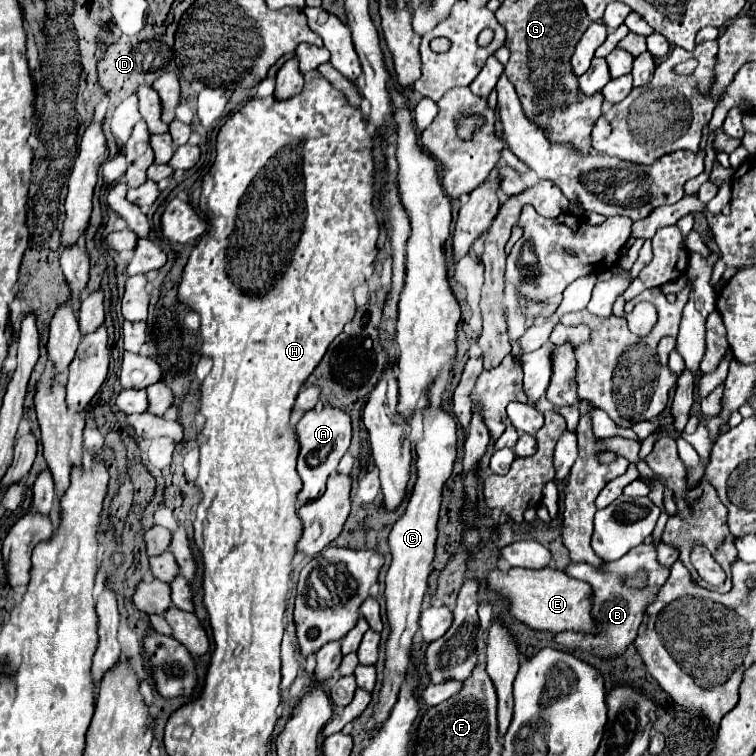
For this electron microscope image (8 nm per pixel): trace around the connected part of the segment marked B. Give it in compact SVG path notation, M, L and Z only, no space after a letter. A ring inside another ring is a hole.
M638 545L630 549L622 559L604 563L600 569L592 567L590 563L574 563L570 561L564 569L570 577L582 579L588 585L592 585L592 617L594 617L594 627L596 633L576 633L576 631L562 631L554 633L554 641L564 647L580 649L586 653L592 653L600 659L614 659L626 651L628 645L634 643L634 637L638 633L638 627L642 623L642 615L656 601L656 593L668 579L668 569L664 569L656 561L656 549L652 545ZM638 571L646 571L646 585L642 587L632 587L626 581L634 577Z

